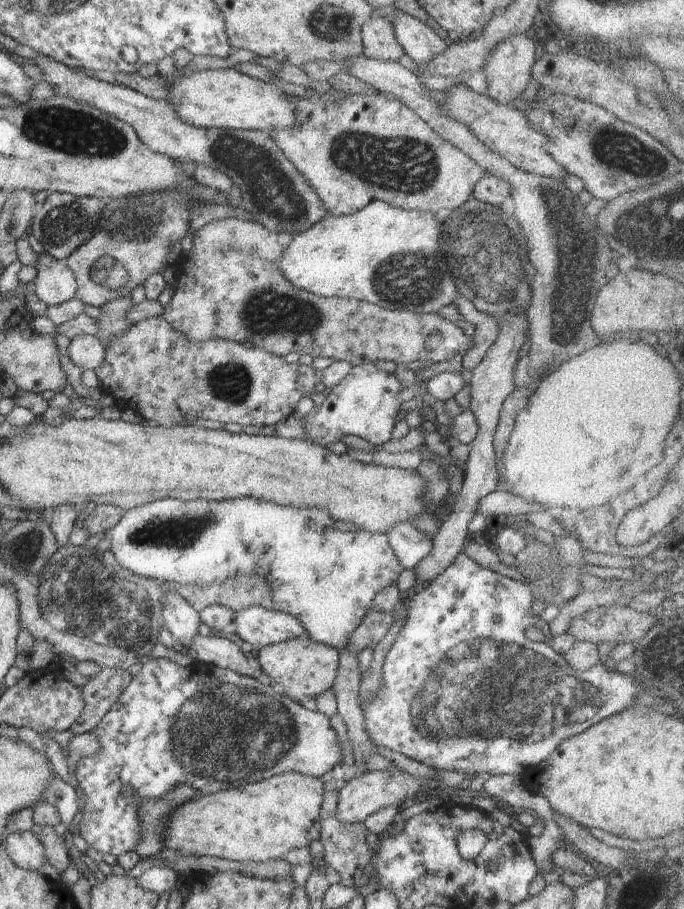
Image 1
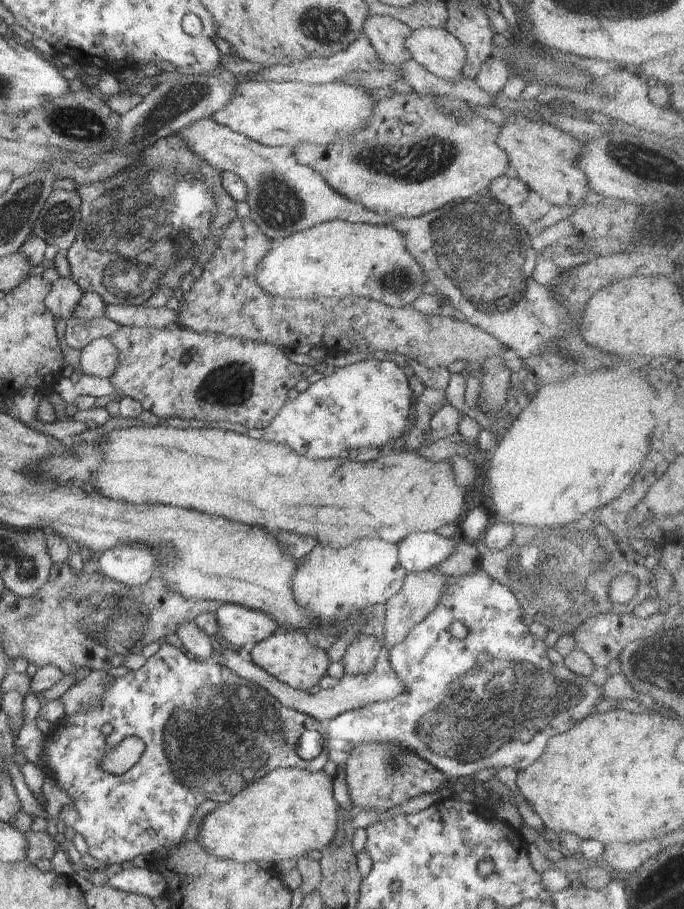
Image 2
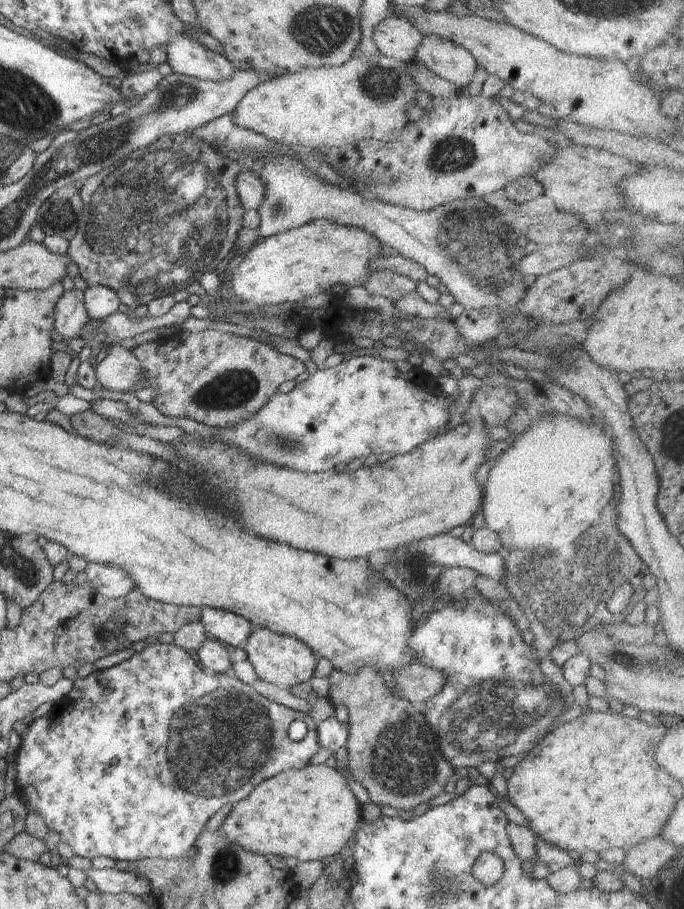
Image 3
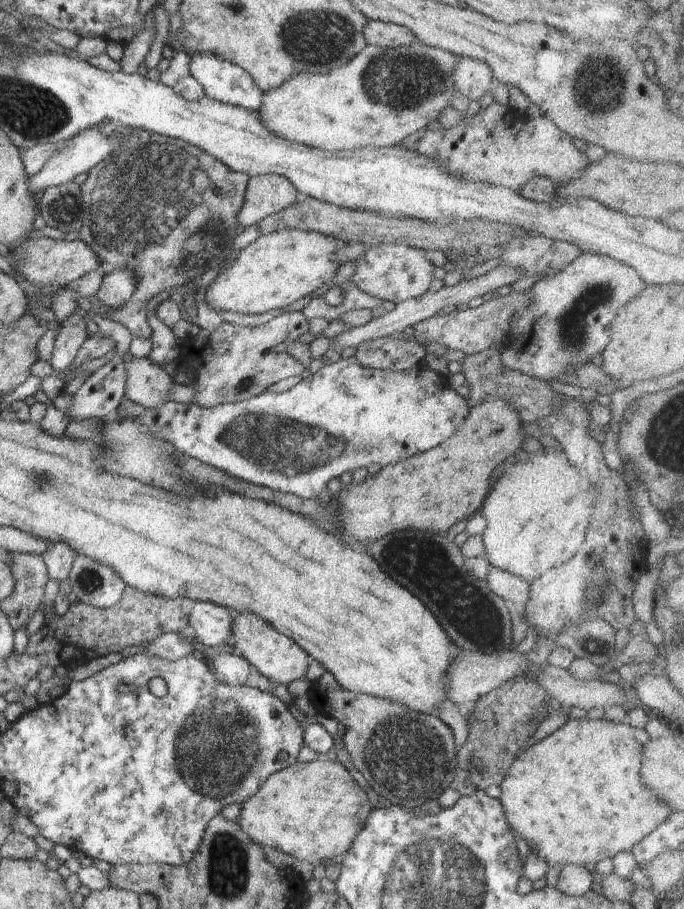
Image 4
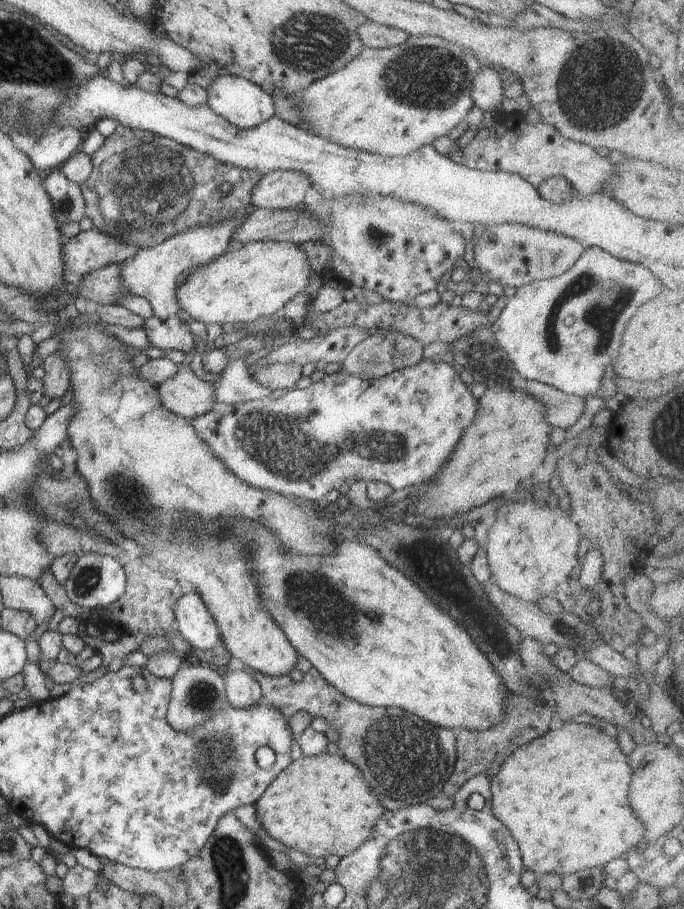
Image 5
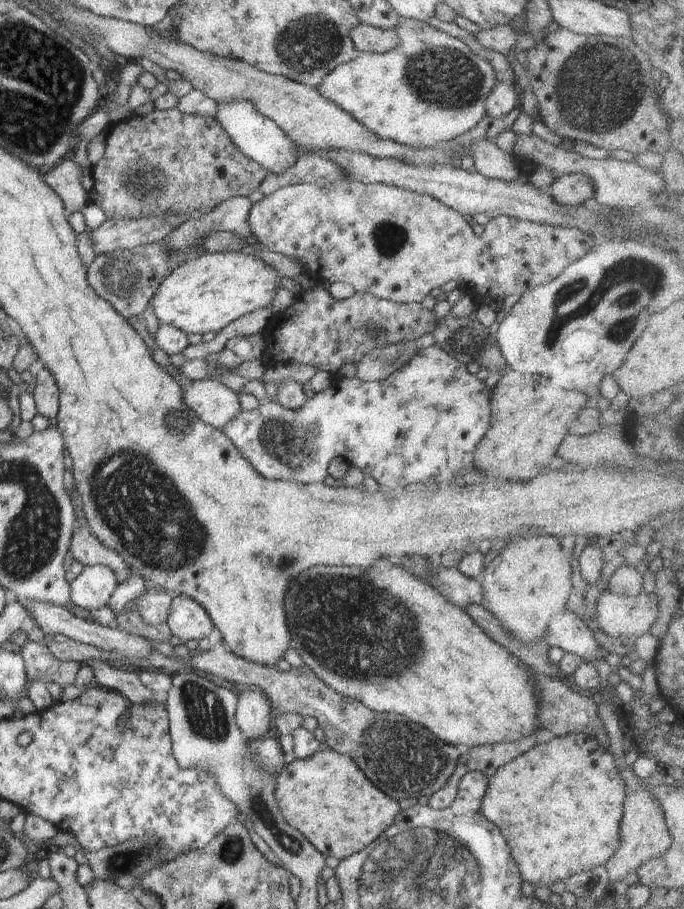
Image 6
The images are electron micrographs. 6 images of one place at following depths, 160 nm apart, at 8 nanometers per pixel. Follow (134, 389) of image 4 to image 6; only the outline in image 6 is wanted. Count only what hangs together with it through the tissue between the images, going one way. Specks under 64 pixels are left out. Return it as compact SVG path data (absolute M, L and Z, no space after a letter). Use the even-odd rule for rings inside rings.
M212 379L189 382L183 388L183 404L191 408L204 424L222 430L242 408L238 394L224 383Z

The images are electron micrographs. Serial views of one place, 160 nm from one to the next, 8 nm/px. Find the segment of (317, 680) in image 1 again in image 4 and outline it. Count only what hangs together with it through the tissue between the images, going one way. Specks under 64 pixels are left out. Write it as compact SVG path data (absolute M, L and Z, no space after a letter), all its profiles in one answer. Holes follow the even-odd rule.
M252 612L233 613L231 643L242 653L242 657L270 681L290 685L306 675L310 657L292 640L277 632L260 616Z

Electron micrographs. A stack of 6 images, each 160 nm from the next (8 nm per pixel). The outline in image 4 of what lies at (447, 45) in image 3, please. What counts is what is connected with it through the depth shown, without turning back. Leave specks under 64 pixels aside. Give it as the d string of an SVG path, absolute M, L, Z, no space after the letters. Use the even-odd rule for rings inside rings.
M468 57L456 58L456 72L452 74L456 89L466 96L470 102L481 100L486 92L493 92L496 79L488 64L472 60Z

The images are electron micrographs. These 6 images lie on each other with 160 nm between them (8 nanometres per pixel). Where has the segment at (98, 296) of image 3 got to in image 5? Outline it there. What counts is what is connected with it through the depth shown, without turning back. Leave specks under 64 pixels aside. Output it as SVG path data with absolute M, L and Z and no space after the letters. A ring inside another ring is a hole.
M245 211L235 217L219 221L213 227L196 227L170 240L165 240L155 247L140 249L127 263L121 266L121 285L134 296L144 296L150 302L154 316L159 319L182 315L176 296L176 278L186 268L198 264L210 263L213 258L224 254L227 244L233 236L233 229L244 222Z

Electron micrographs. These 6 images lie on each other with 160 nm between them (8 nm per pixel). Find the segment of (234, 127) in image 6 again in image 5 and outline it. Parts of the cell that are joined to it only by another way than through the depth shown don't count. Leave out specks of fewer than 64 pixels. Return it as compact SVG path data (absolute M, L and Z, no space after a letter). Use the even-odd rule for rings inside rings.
M221 72L206 90L208 106L218 116L224 117L238 128L252 128L276 115L275 104L270 94L240 75Z

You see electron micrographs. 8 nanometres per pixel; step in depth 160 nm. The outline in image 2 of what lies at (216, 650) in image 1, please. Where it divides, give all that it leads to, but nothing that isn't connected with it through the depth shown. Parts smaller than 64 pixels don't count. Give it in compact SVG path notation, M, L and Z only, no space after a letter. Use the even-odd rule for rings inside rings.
M227 648L222 649L220 652L214 650L212 660L228 668L236 676L261 686L264 690L272 694L272 696L275 696L276 700L279 700L284 706L303 712L321 723L336 718L339 714L352 710L353 708L360 708L373 702L390 700L404 692L402 681L396 676L393 667L390 666L389 661L386 660L386 656L383 653L376 659L374 668L370 672L357 675L345 673L336 686L333 686L331 689L322 689L314 694L288 686L286 683L268 674L265 670L260 670L256 663L242 659L238 651Z

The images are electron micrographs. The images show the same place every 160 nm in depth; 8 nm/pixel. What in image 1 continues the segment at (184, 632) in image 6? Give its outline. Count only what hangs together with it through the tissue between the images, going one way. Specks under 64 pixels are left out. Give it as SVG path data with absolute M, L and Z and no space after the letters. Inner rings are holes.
M250 607L234 614L236 634L252 646L261 648L309 636L300 620L288 613Z

